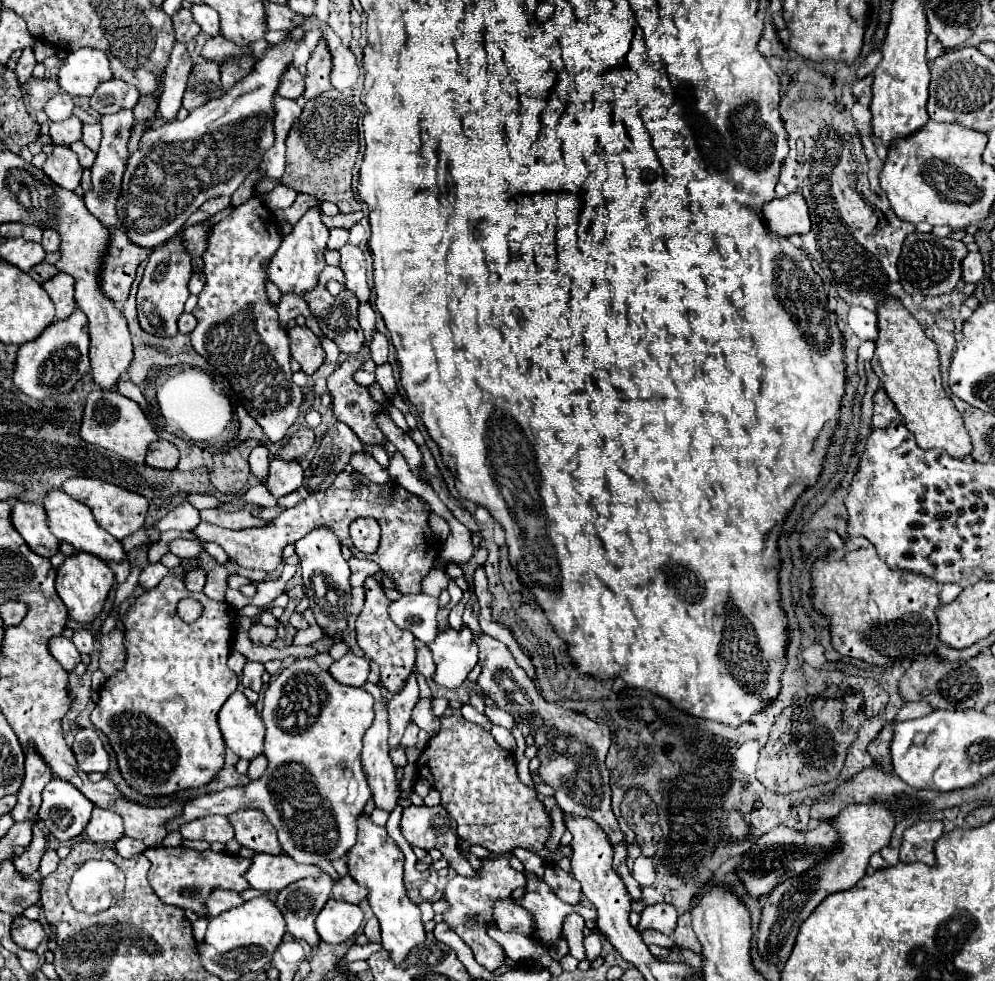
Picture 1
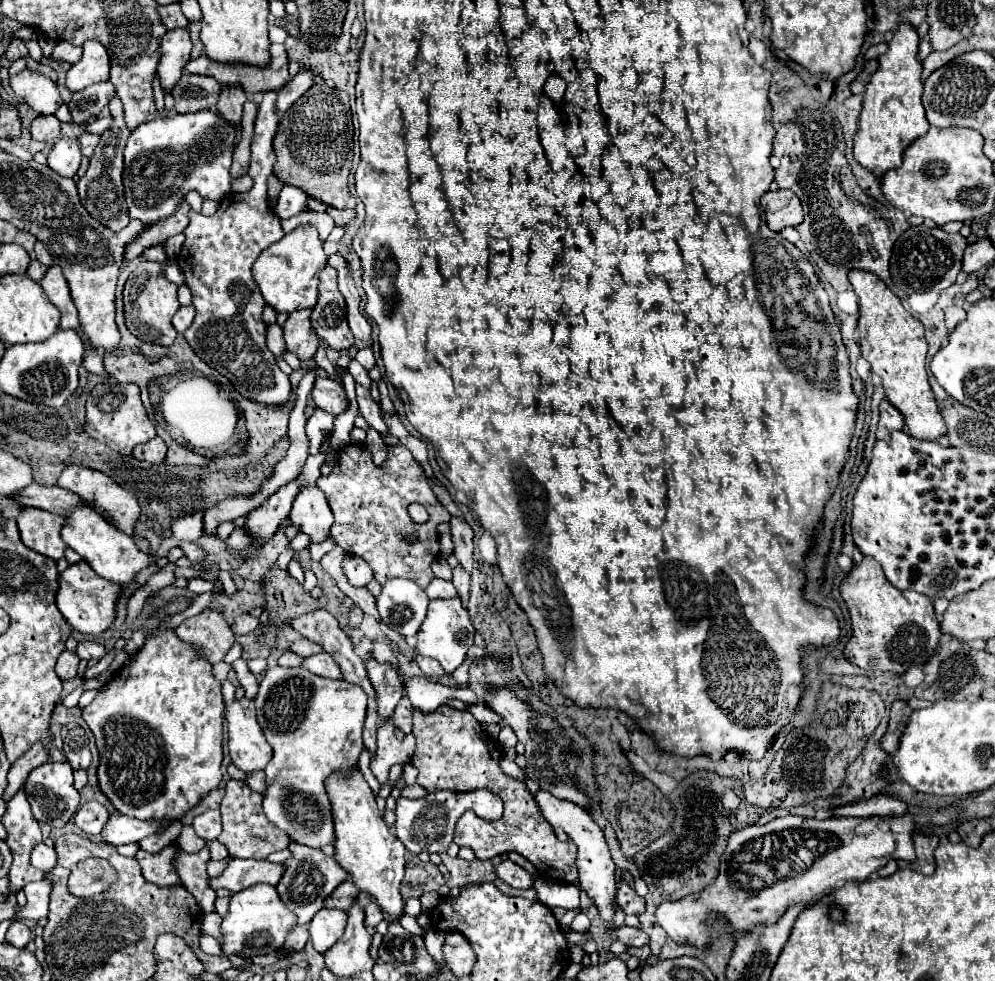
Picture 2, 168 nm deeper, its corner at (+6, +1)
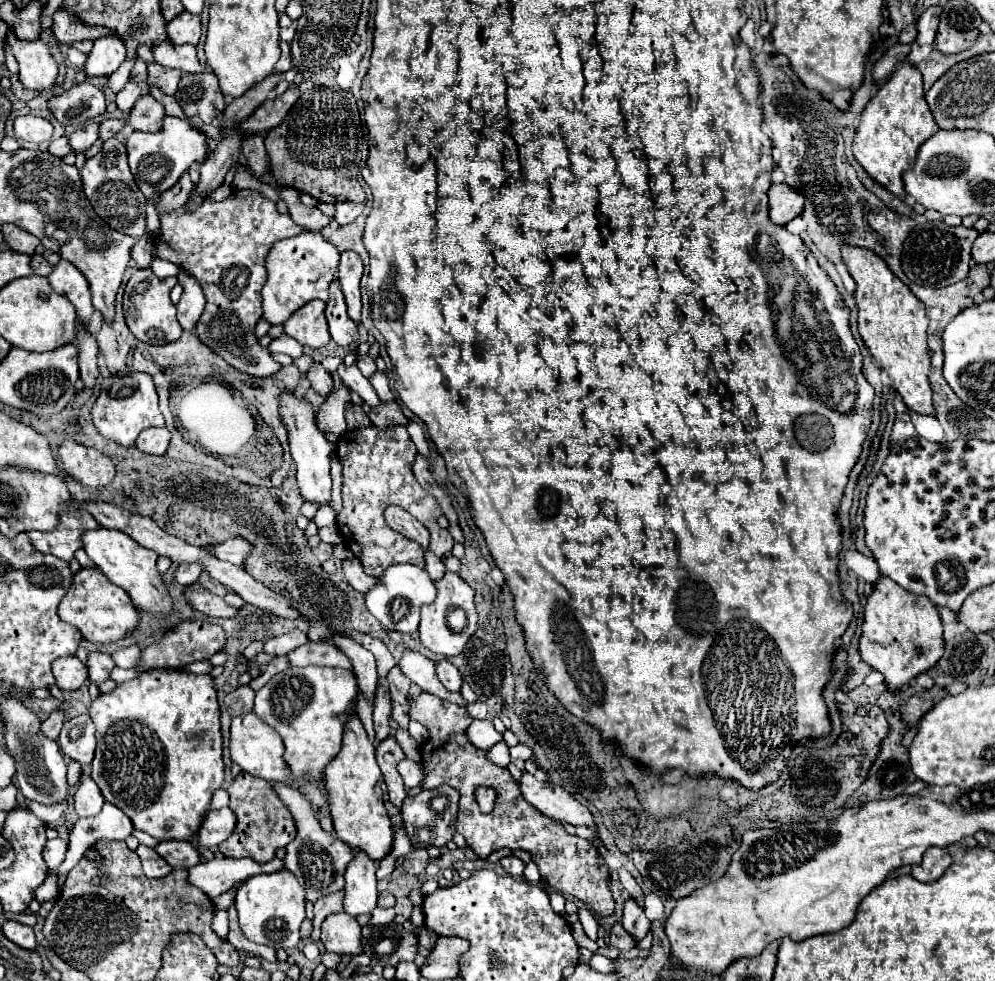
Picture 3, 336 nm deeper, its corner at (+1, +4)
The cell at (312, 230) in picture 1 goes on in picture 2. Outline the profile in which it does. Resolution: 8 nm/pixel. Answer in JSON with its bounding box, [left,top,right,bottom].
[252,225,326,313]

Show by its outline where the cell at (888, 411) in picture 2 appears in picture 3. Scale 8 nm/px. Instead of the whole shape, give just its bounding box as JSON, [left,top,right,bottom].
[891,412,917,446]

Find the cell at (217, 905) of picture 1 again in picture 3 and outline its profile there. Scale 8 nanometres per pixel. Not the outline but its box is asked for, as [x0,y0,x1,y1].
[155,842,199,868]

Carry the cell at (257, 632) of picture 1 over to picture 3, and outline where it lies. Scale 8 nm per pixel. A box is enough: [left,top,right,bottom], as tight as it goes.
[183,582,237,618]

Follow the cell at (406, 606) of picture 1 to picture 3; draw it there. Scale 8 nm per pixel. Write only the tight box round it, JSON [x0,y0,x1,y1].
[367,564,435,632]

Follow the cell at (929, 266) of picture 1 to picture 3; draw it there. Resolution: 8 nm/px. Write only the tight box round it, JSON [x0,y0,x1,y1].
[903,220,979,288]

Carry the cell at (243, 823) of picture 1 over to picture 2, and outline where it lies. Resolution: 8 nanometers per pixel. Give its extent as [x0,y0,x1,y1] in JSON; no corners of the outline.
[218,781,290,859]

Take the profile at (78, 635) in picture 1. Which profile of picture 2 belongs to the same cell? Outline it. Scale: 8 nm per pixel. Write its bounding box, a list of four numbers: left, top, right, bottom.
[76,641,104,661]

